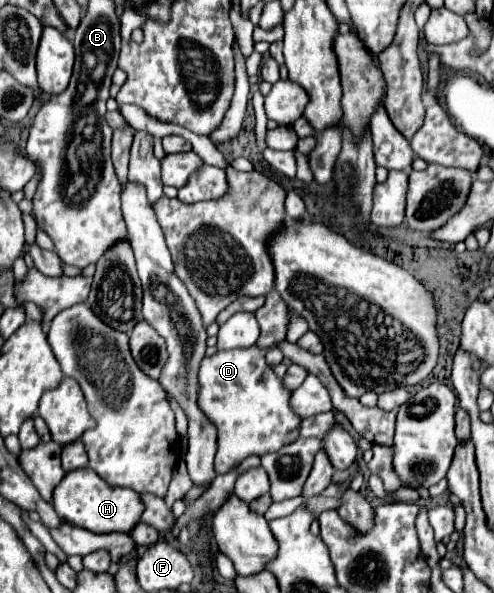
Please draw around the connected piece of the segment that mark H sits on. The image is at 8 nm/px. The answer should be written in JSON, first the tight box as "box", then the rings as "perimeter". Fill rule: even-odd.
{"box":[52,467,144,533],"perimeter":[[[90,467],[66,473],[52,493],[52,505],[56,507],[60,519],[66,519],[74,525],[88,527],[90,531],[100,533],[114,533],[114,531],[130,533],[132,527],[140,521],[144,509],[140,503],[140,495],[136,495],[132,489],[126,487],[110,487]]]}

